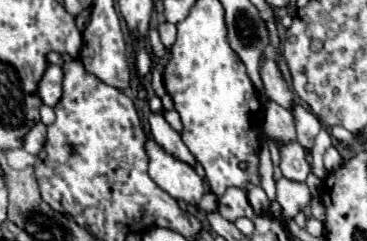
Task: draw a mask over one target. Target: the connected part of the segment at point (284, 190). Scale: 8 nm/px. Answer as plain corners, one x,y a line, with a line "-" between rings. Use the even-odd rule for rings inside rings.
280,178
276,182
276,188
278,188
276,202
282,208
282,220
284,220
284,224
288,224
298,212
302,212
308,206
310,190
306,184
290,182
286,178

